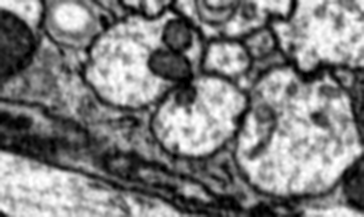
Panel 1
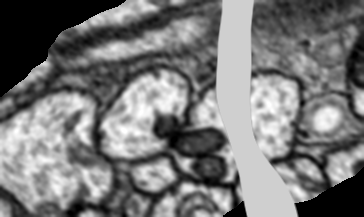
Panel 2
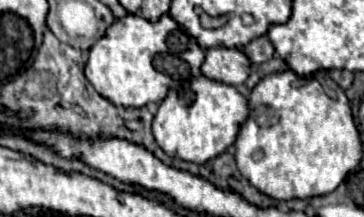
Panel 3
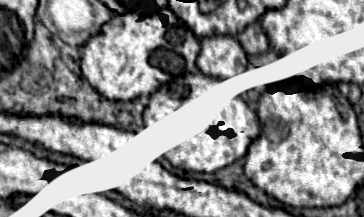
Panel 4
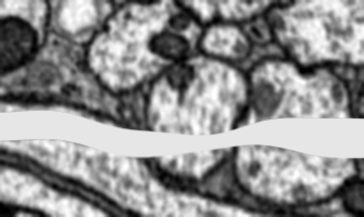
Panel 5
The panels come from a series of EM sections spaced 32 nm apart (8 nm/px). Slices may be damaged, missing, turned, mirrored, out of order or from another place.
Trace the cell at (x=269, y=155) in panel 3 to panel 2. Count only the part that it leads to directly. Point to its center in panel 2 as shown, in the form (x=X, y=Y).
(x=79, y=174)

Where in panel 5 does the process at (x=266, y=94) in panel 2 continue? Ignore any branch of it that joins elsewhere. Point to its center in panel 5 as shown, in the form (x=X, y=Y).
(x=120, y=53)

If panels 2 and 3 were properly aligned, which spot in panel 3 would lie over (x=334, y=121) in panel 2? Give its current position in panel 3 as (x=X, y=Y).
(x=68, y=6)

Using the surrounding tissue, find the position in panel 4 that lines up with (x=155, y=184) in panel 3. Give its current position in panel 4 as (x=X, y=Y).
(x=164, y=199)

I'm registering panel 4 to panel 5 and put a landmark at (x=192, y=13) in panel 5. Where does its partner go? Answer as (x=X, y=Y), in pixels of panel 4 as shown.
(x=188, y=29)

